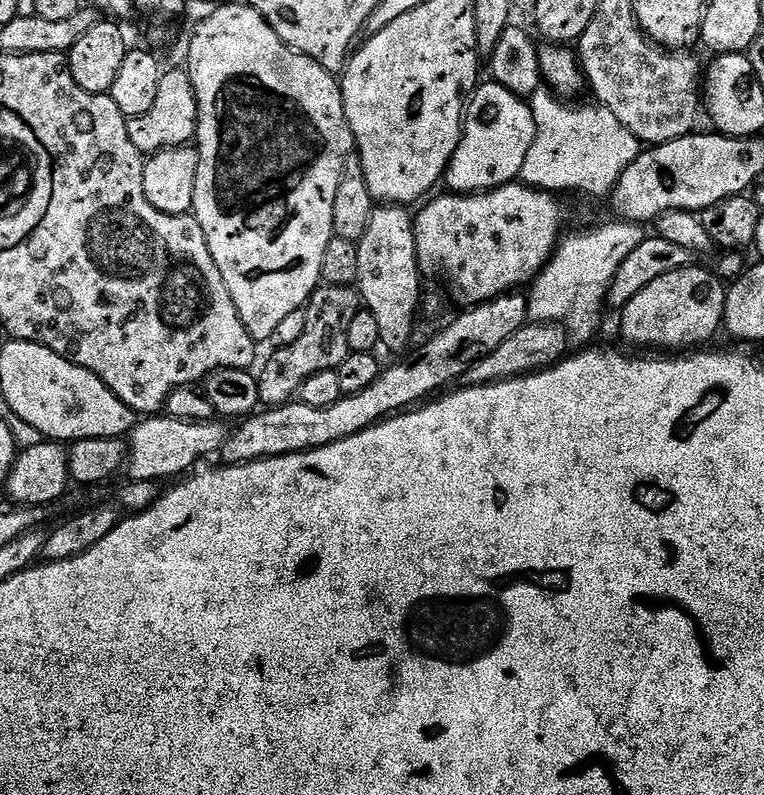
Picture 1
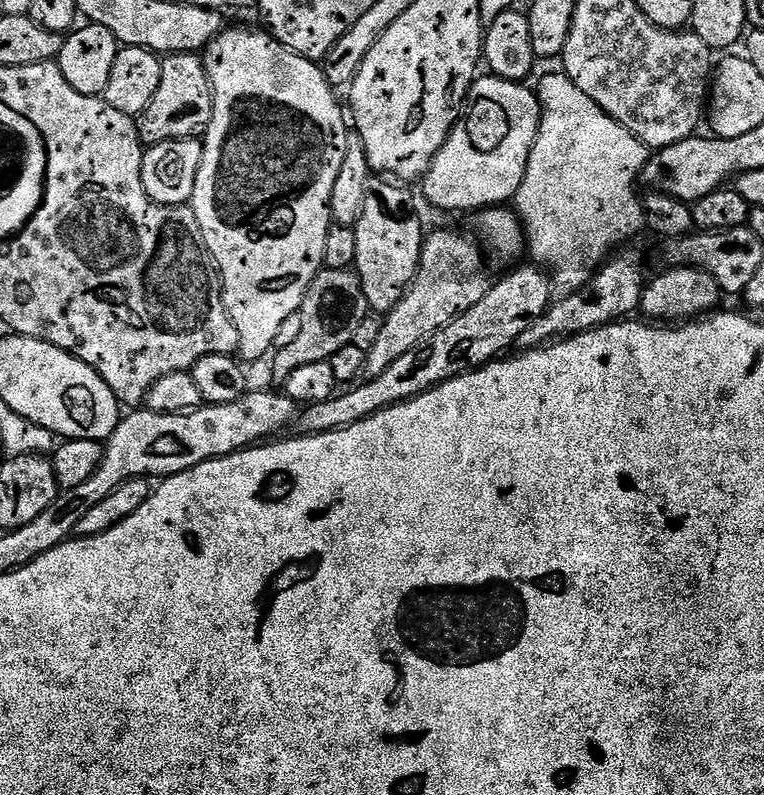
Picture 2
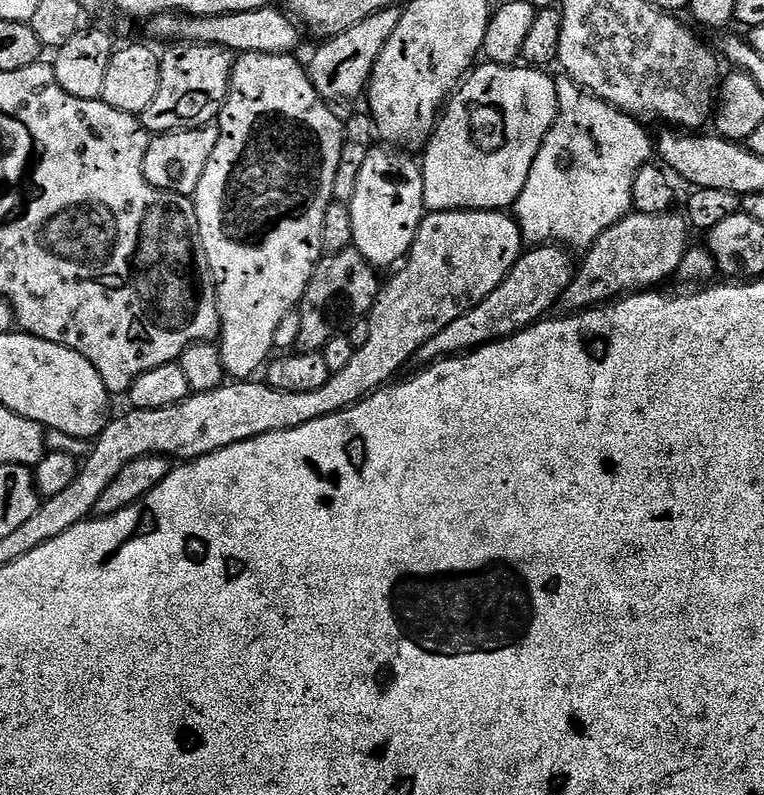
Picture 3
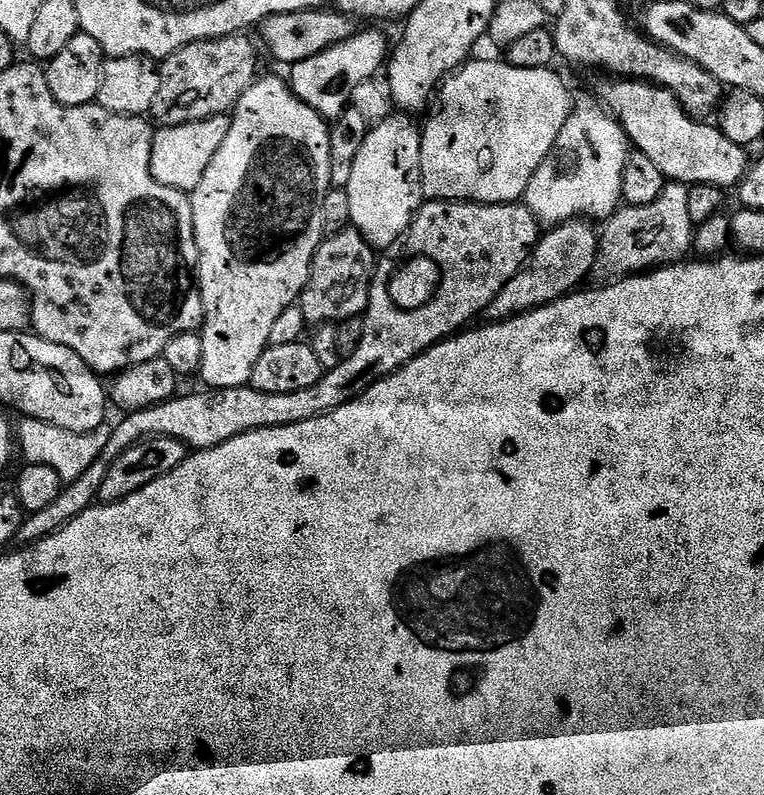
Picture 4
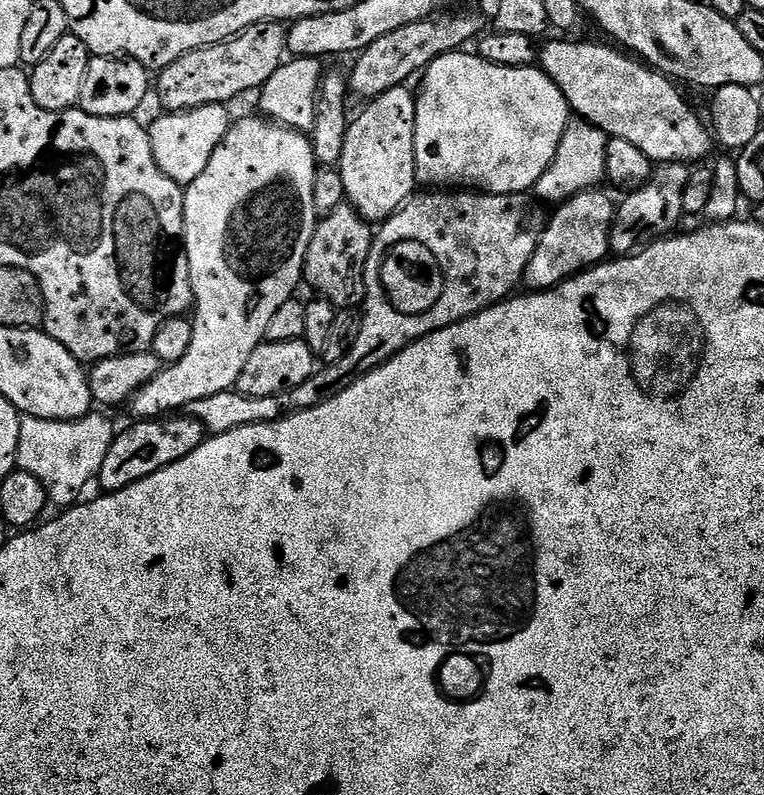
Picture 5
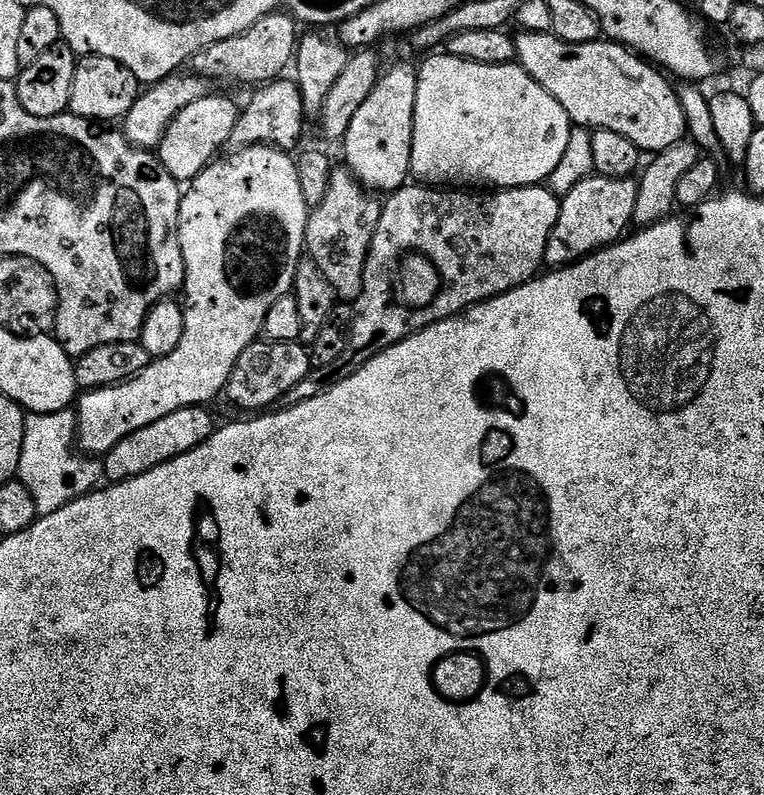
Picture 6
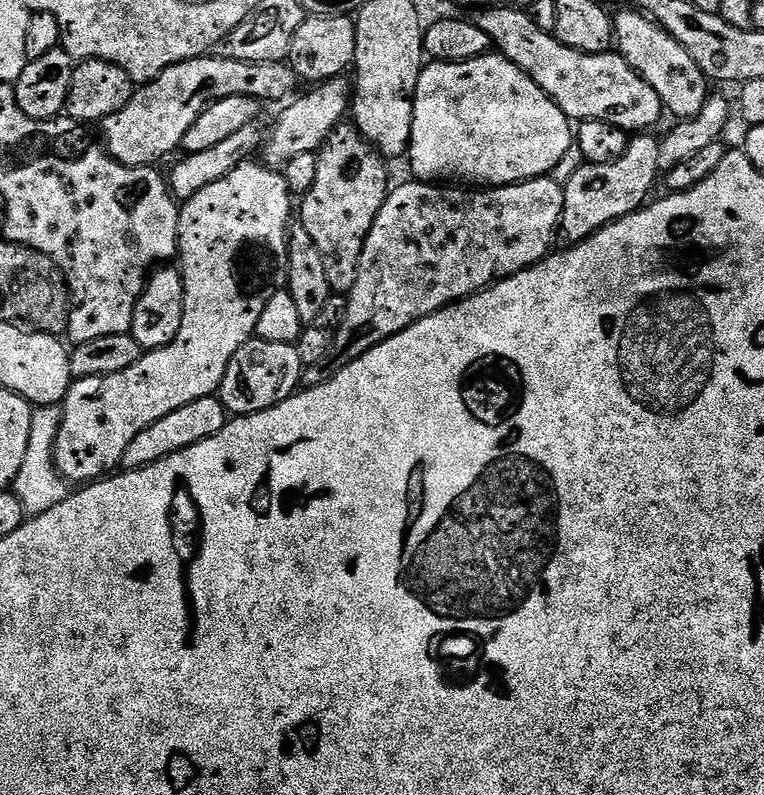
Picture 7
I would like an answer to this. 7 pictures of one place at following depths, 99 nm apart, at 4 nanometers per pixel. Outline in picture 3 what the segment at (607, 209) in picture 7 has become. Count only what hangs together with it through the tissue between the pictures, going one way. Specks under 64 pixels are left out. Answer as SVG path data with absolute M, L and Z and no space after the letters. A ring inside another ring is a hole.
M559 244L529 247L510 270L510 274L506 274L506 278L502 278L502 282L498 282L497 288L492 293L486 294L486 298L482 298L482 302L478 302L478 306L474 306L466 314L462 314L462 318L454 318L454 322L450 322L450 326L446 326L446 330L434 334L434 338L430 338L430 342L426 342L426 346L418 349L414 357L415 363L427 366L450 356L462 356L465 352L473 352L474 349L481 348L484 344L505 340L507 336L518 334L524 328L530 328L533 324L545 319L551 313L548 311L559 305L560 297L564 295L566 286L570 286L570 282L576 276L578 264L575 259L572 261L572 256L573 253L569 249Z

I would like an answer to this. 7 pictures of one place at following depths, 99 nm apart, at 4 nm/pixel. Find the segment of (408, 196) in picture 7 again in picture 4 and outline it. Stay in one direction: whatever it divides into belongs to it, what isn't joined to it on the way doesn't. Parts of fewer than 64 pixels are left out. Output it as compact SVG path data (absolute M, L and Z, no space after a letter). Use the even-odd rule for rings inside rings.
M428 200L421 204L407 234L387 249L385 256L388 257L385 260L383 257L373 271L368 310L362 317L364 321L362 342L358 342L358 350L354 350L354 354L343 357L338 366L327 369L314 386L309 386L307 390L294 390L294 394L266 394L250 386L217 388L196 392L193 396L177 394L158 406L121 415L119 417L121 420L115 421L110 442L106 442L106 450L102 450L98 462L94 462L94 466L90 466L90 470L86 470L82 478L64 484L60 496L54 498L54 502L50 502L46 510L33 512L25 519L20 526L19 543L24 546L35 544L37 540L59 532L74 518L78 518L78 514L93 507L100 494L102 478L106 478L106 470L110 470L114 461L140 440L146 440L150 436L165 436L182 441L189 449L203 450L218 446L222 442L230 442L230 438L238 438L254 430L310 422L310 418L318 418L327 412L346 406L350 401L360 397L367 388L371 388L376 381L383 380L385 376L404 368L426 349L433 348L441 340L447 340L448 337L467 329L479 312L480 315L487 313L490 302L494 302L502 286L506 286L506 282L510 282L510 278L514 278L514 274L520 272L520 267L526 262L532 247L541 235L541 225L529 208L525 208L520 202L478 204L467 200Z

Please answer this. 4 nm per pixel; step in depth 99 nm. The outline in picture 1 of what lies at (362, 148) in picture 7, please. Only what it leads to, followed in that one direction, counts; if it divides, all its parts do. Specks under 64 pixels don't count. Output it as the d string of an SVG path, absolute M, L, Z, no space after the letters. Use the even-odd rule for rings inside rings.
M324 284L317 288L303 309L306 326L302 334L295 342L290 342L290 346L276 348L273 356L265 362L264 369L256 376L261 405L278 408L281 404L291 404L299 397L306 378L339 370L349 354L346 333L350 330L354 314L361 308L362 301L355 287Z

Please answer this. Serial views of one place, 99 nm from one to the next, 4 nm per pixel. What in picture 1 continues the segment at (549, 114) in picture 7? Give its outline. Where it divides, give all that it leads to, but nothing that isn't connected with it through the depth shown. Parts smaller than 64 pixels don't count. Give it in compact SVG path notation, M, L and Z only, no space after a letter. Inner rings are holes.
M481 83L476 91L471 93L464 118L464 135L460 138L456 153L452 155L452 161L448 163L446 184L449 184L452 187L449 189L456 194L487 192L501 188L503 184L513 183L519 177L522 162L526 162L526 154L530 154L530 146L534 146L536 123L531 103L527 99L515 96L498 83L487 83Z

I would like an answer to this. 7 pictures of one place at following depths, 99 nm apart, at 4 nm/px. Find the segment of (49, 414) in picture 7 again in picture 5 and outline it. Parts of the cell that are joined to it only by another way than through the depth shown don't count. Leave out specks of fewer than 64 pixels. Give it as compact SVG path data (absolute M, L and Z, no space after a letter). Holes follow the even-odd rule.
M93 410L88 415L77 420L47 420L37 416L21 415L18 430L18 450L16 451L16 468L26 474L34 474L48 495L49 505L57 509L67 510L81 499L80 496L88 488L88 483L95 481L102 470L102 462L106 462L106 454L117 438L118 428L115 428L100 410Z

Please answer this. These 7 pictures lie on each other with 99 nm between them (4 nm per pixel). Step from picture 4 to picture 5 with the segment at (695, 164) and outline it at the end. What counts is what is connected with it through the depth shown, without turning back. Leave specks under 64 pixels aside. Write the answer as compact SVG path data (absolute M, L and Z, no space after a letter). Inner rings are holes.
M556 38L538 52L539 67L555 82L558 90L566 98L569 109L579 119L586 120L596 128L601 128L609 138L626 138L633 146L638 146L657 165L687 164L700 162L704 155L714 147L714 136L709 125L696 117L696 112L684 101L677 85L669 77L645 66L639 59L633 58L627 51L604 44L575 44L572 38Z

